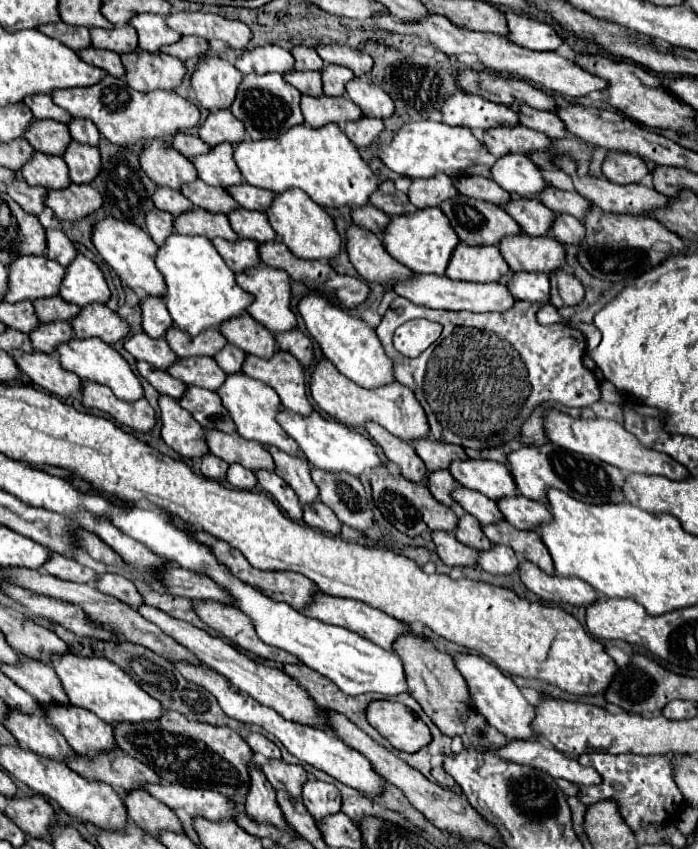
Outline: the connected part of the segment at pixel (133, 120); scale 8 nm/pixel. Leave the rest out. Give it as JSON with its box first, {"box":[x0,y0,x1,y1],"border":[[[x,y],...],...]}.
{"box":[52,75,200,145],"border":[[[106,75],[100,83],[90,85],[90,87],[70,87],[70,89],[54,89],[52,93],[52,101],[56,105],[60,105],[62,109],[66,109],[72,117],[84,117],[94,121],[94,125],[98,127],[98,131],[110,141],[110,143],[118,143],[118,145],[132,145],[136,141],[142,139],[158,139],[158,137],[168,137],[168,143],[172,141],[172,135],[182,133],[194,125],[200,123],[200,111],[194,103],[190,103],[188,99],[180,97],[174,91],[148,91],[148,93],[140,93],[134,91],[132,87],[128,87],[128,83],[122,77],[110,77]]]}

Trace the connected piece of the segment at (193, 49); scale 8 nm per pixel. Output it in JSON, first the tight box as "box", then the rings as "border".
{"box":[160,35,208,61],"border":[[[184,35],[184,37],[180,37],[180,41],[176,41],[172,45],[164,45],[160,51],[186,61],[186,59],[192,59],[192,57],[206,55],[208,41],[202,39],[202,37],[196,37],[196,35]]]}

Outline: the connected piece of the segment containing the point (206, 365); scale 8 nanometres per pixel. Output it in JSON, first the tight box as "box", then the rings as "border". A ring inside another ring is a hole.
{"box":[166,357,226,391],"border":[[[180,357],[166,369],[166,373],[184,381],[186,385],[198,385],[210,391],[216,391],[226,379],[226,373],[214,363],[212,357]]]}

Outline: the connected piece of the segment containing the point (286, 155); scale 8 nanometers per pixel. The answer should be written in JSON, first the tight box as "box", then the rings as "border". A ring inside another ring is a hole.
{"box":[234,123,378,207],"border":[[[302,123],[290,127],[276,139],[244,139],[234,145],[234,161],[246,183],[268,189],[276,195],[298,187],[322,207],[362,207],[378,187],[378,179],[372,169],[362,161],[358,149],[334,123],[320,129],[312,129]]]}

